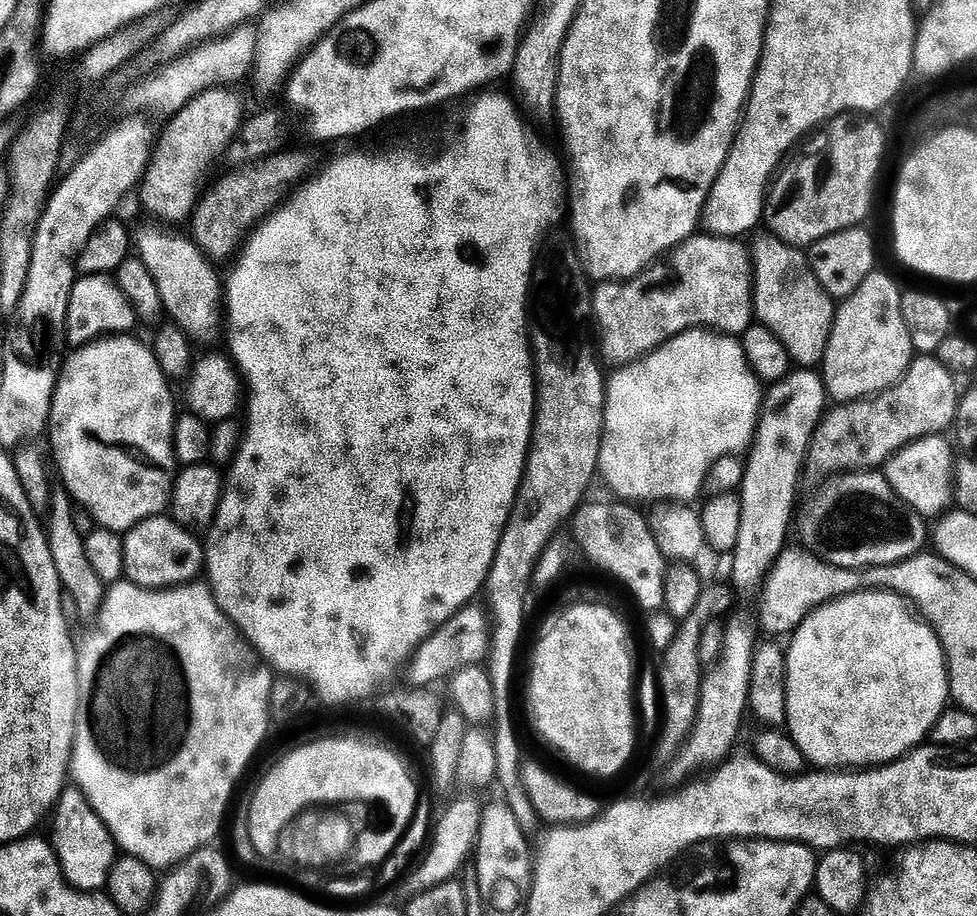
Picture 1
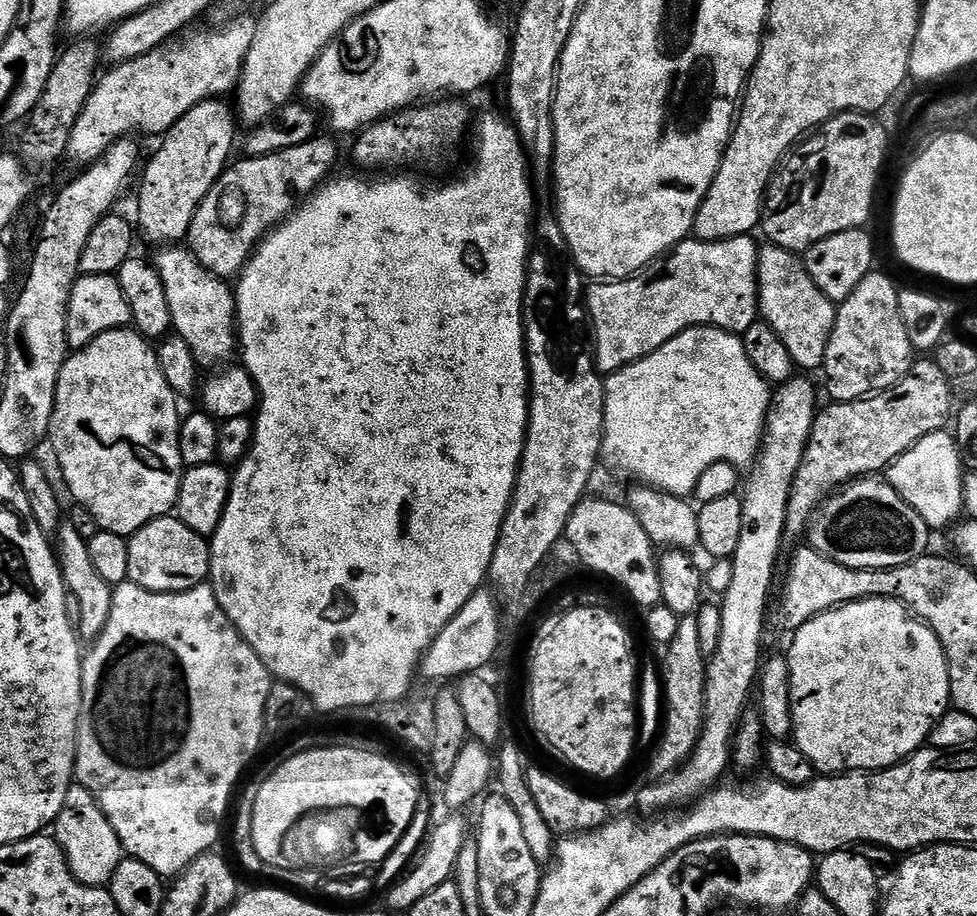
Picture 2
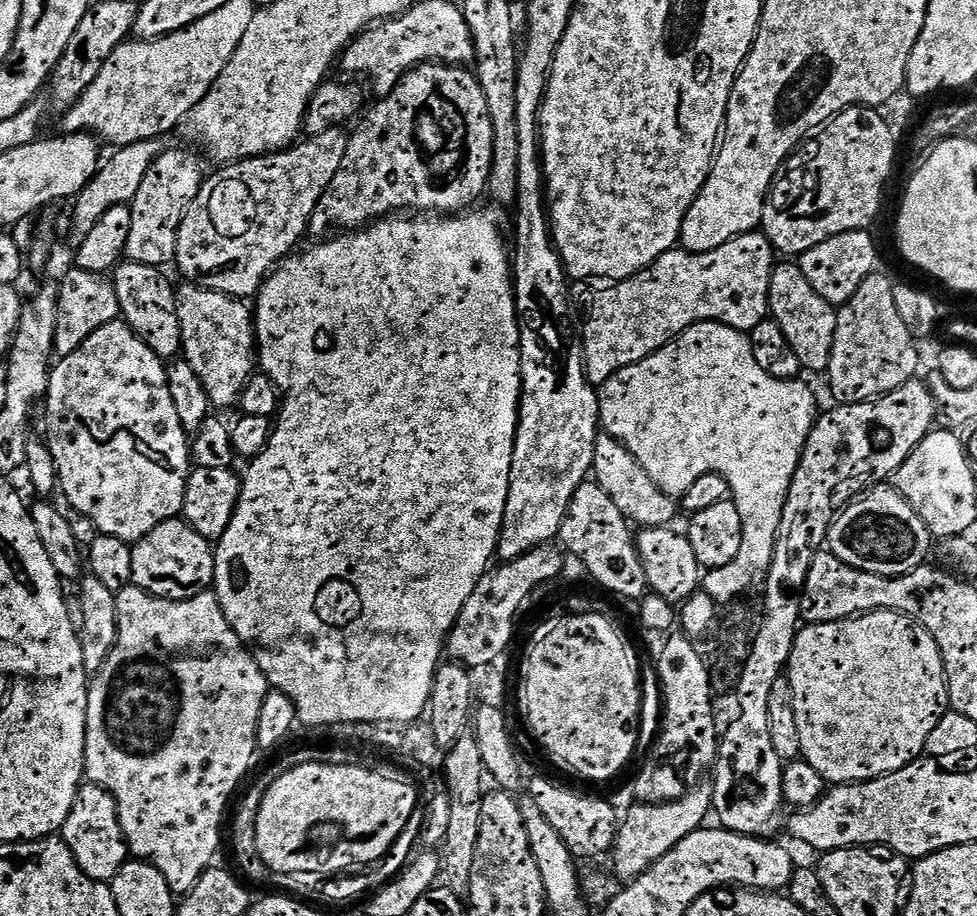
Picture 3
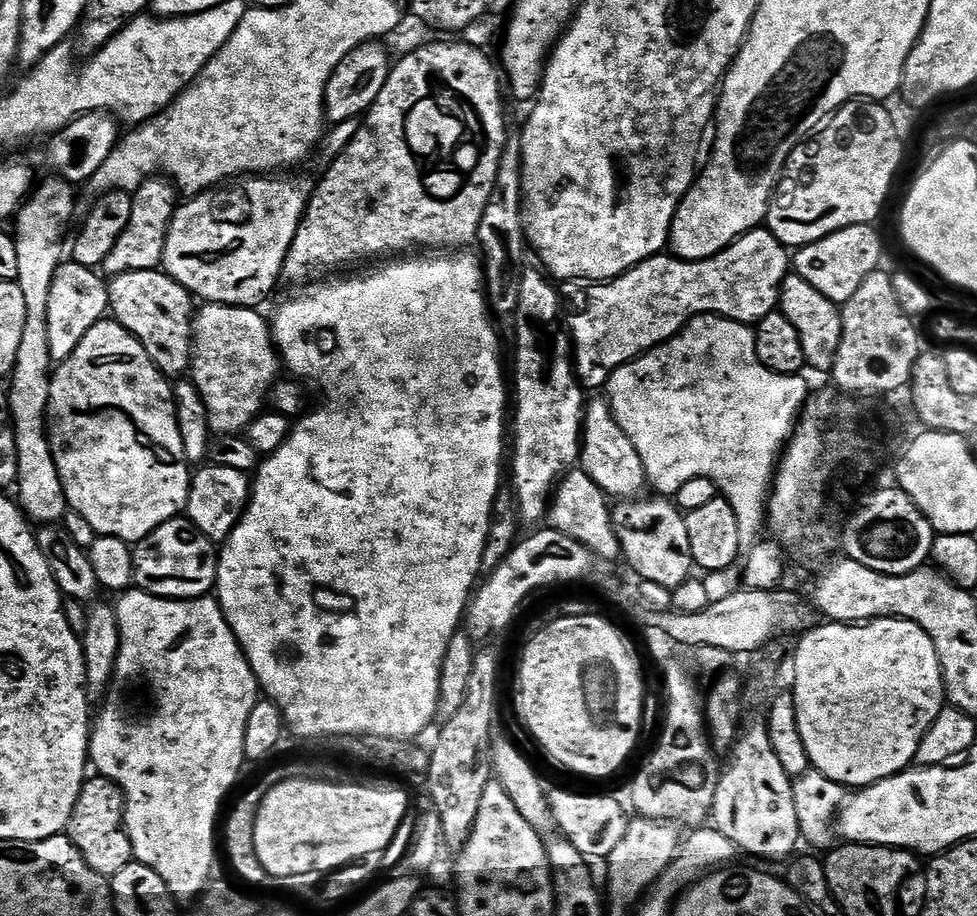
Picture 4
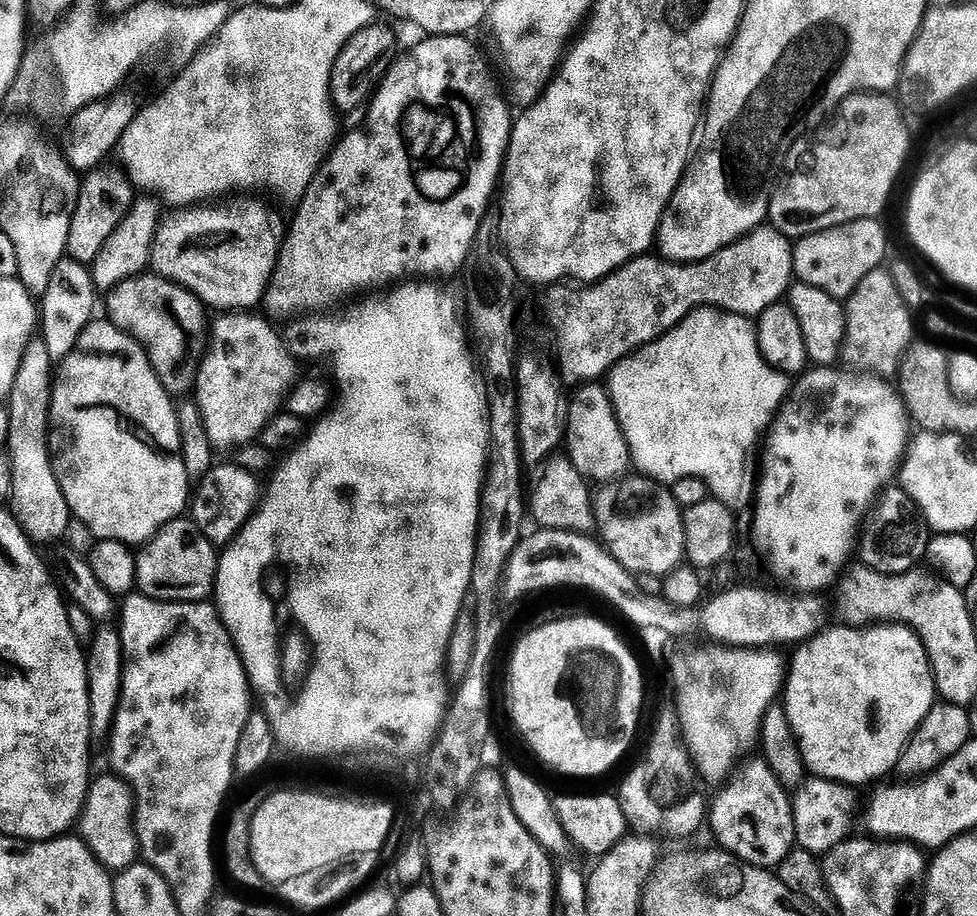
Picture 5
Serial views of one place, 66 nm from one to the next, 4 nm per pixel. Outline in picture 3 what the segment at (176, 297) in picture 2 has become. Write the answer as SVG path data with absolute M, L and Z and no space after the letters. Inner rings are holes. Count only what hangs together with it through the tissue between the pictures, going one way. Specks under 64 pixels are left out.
M192 282L184 286L179 289L176 302L182 358L198 376L213 409L228 408L231 404L233 407L248 385L248 377L258 368L253 313L243 299L212 292Z

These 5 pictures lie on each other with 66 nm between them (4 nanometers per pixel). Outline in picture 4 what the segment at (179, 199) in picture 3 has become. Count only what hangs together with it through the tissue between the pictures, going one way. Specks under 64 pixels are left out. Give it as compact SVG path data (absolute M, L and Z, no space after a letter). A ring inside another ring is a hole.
M149 178L136 189L131 197L132 209L130 220L124 227L124 232L116 239L108 257L103 262L103 271L108 271L109 277L123 272L138 270L156 270L161 267L163 258L164 238L171 223L172 214L178 205L177 191L164 178Z

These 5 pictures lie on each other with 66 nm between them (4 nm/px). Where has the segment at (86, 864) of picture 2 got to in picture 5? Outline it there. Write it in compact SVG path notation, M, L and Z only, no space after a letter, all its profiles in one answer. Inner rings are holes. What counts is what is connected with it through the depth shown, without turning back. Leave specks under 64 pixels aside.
M117 774L100 776L88 786L88 799L78 821L79 835L93 854L96 861L113 873L119 874L125 868L137 863L136 818L132 788L124 777Z

